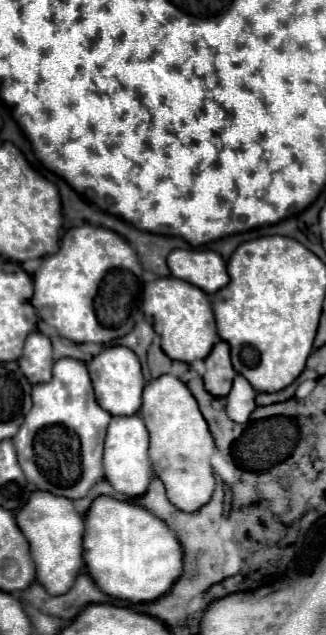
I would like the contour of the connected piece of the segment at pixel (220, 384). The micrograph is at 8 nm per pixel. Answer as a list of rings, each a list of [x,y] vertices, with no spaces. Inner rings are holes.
[[[218,342],[212,348],[212,354],[204,360],[206,374],[204,374],[204,386],[212,396],[226,396],[232,388],[232,380],[236,376],[232,362],[230,362],[230,348],[226,342]]]

